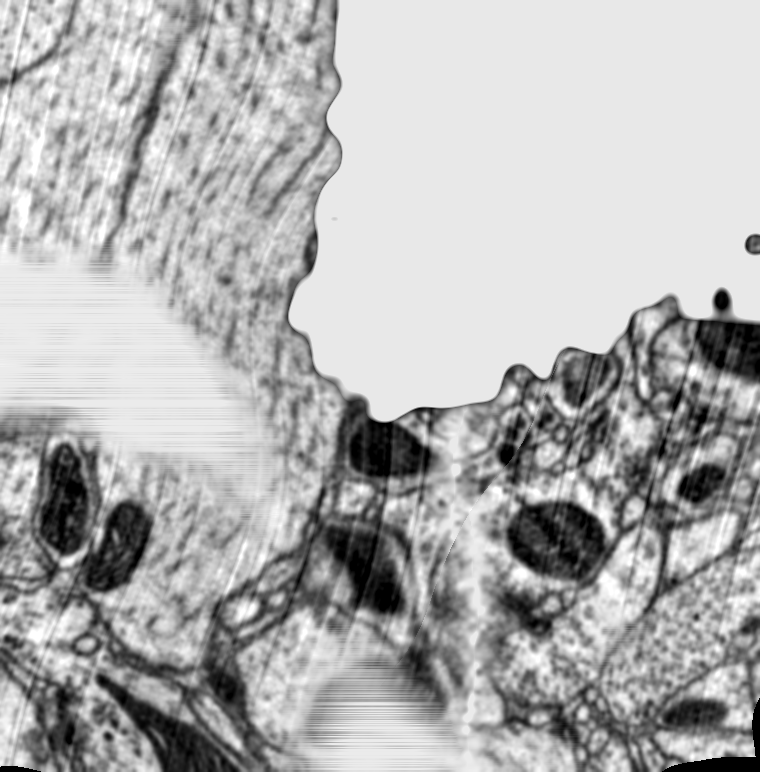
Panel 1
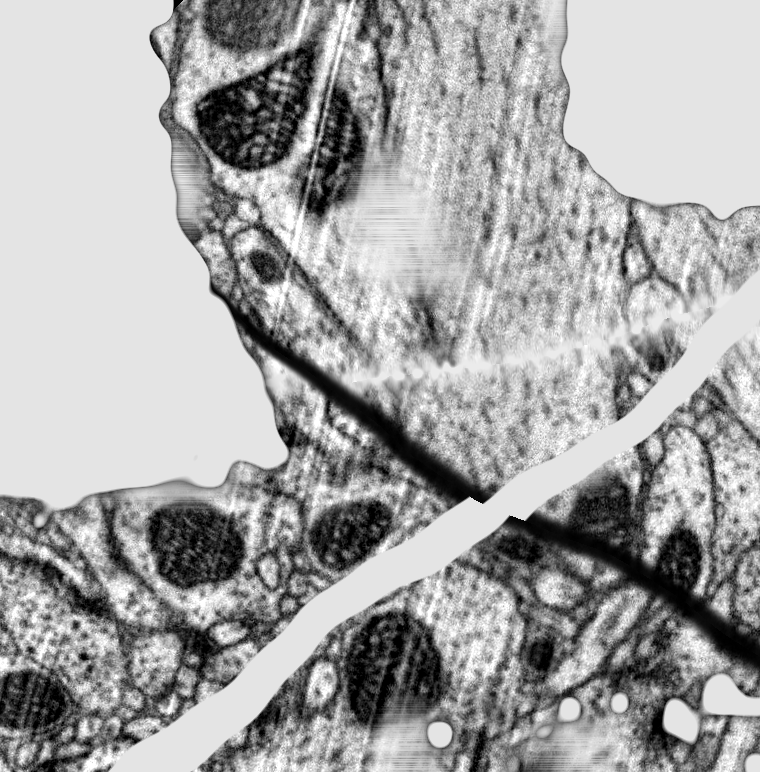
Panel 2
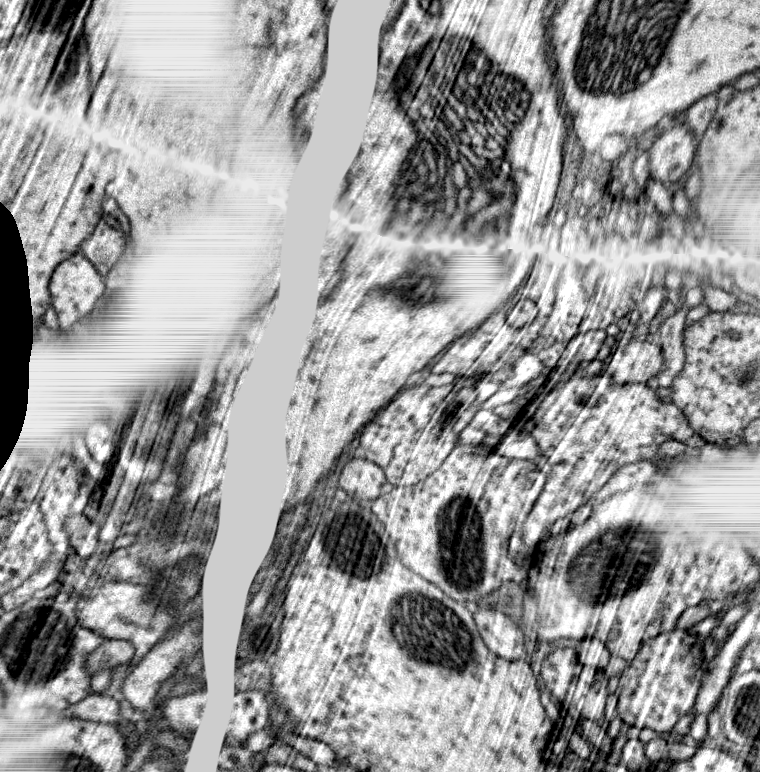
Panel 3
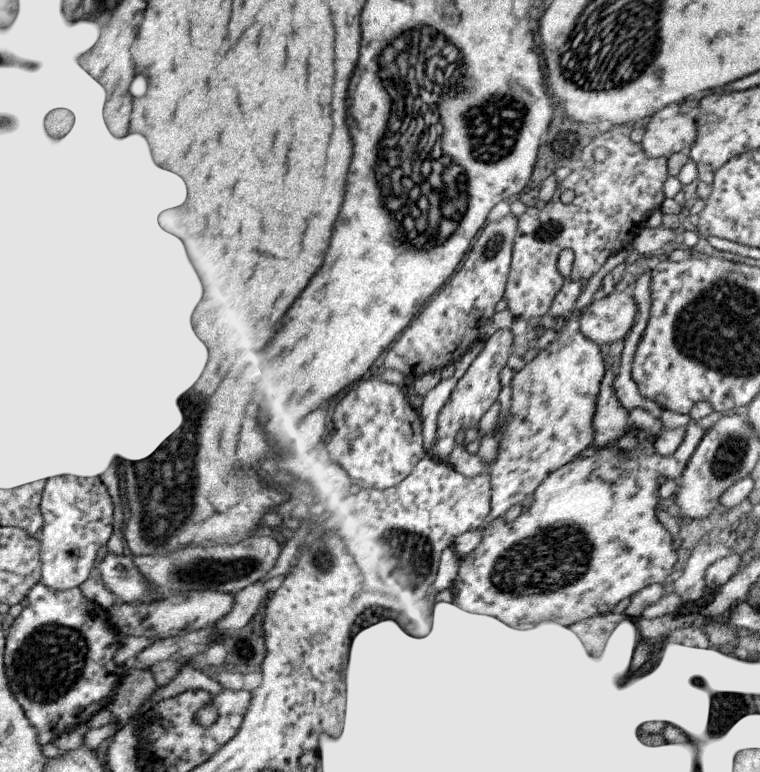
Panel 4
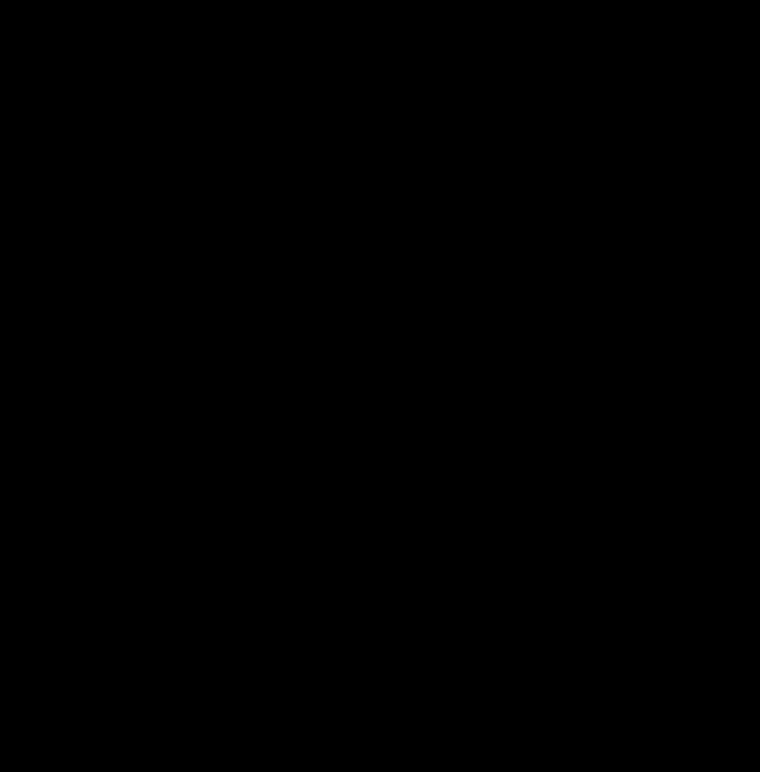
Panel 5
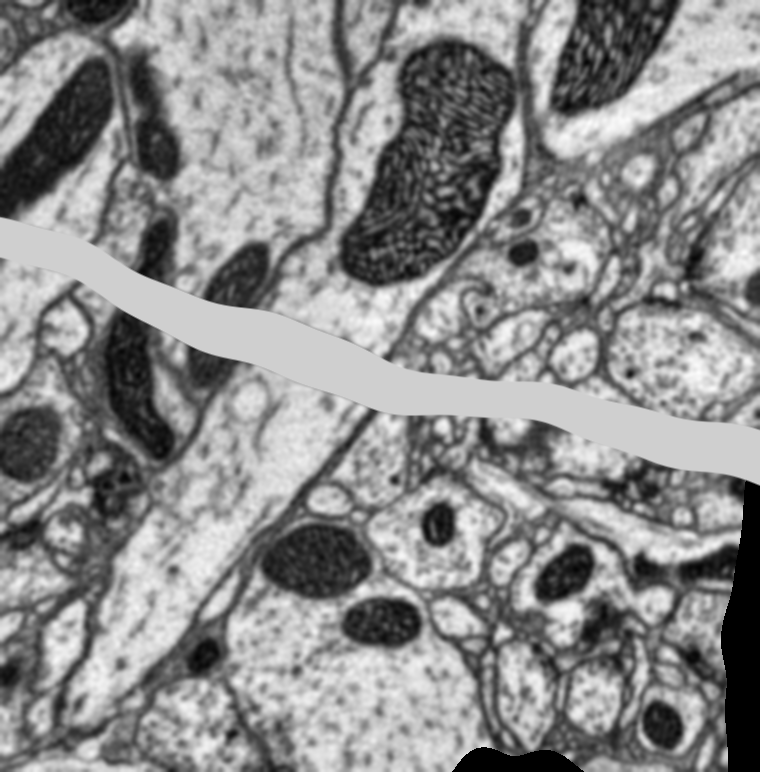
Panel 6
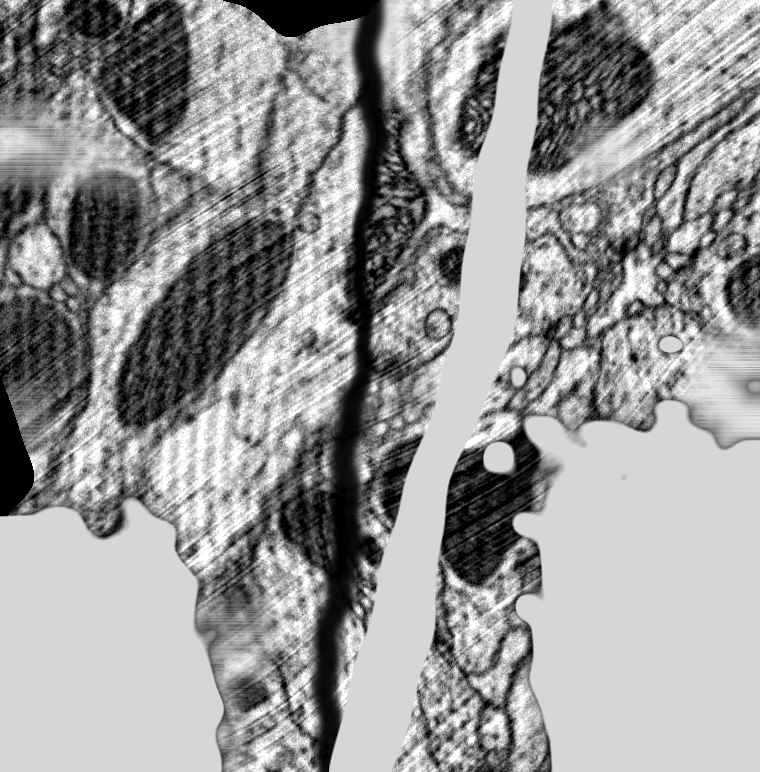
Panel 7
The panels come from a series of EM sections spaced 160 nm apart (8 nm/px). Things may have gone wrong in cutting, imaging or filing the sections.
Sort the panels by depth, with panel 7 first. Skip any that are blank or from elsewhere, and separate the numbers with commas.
7, 6, 3, 4, 2, 1

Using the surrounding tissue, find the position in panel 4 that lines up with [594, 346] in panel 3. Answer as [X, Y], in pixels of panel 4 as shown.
[550, 318]

